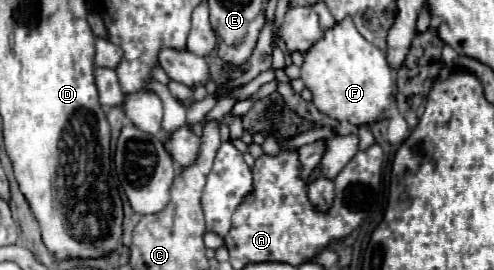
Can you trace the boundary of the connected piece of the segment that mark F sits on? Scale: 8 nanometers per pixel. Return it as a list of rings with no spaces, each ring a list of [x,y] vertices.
[[[348,16],[324,30],[322,38],[306,52],[300,72],[316,108],[340,122],[348,120],[354,126],[374,122],[390,104],[394,72],[386,64],[386,54],[362,36]]]

